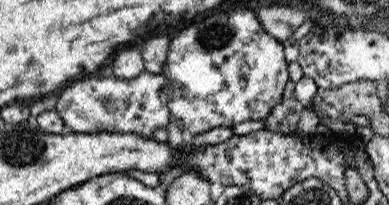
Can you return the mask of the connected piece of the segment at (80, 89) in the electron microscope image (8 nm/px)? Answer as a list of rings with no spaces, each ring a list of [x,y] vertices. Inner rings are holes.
[[[144,71],[136,78],[126,80],[114,75],[96,78],[90,77],[82,81],[76,81],[71,86],[60,90],[52,97],[52,110],[58,112],[64,122],[66,131],[72,134],[136,134],[147,140],[154,140],[154,132],[158,129],[167,129],[172,122],[171,112],[166,95],[167,78],[162,72],[152,74]]]

